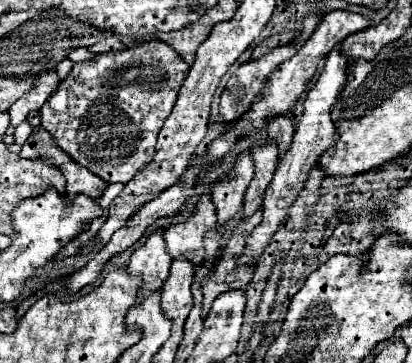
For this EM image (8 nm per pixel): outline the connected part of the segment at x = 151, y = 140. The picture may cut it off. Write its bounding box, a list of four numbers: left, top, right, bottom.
[40,42,188,182]

